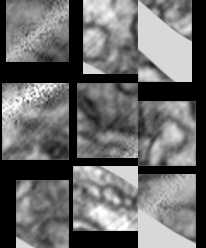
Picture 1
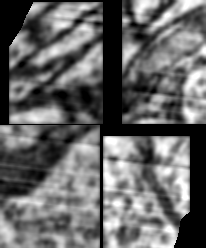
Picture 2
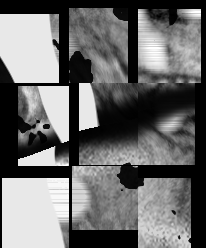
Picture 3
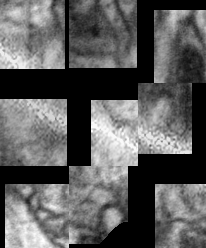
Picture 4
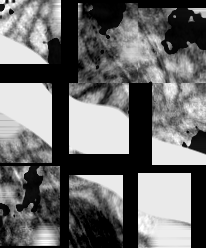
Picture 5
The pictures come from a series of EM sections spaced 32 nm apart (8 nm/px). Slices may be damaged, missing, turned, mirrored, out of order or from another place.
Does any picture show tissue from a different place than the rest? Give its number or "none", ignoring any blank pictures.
2

